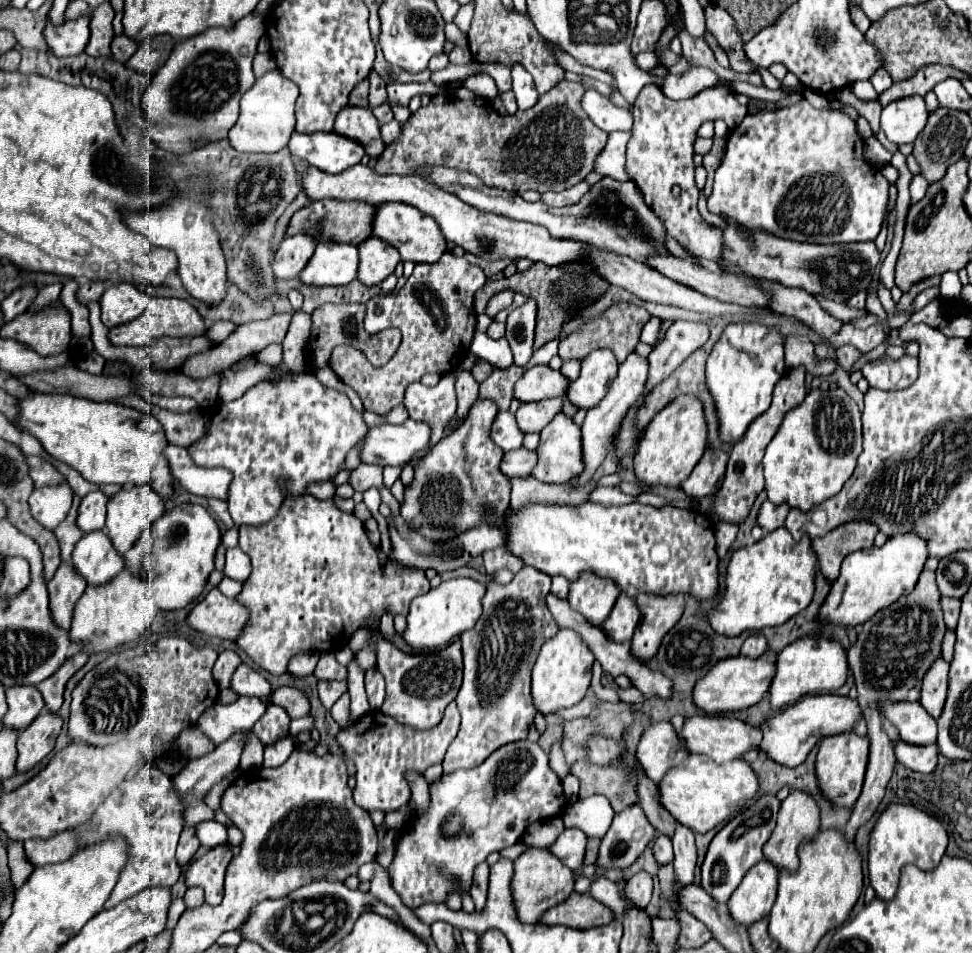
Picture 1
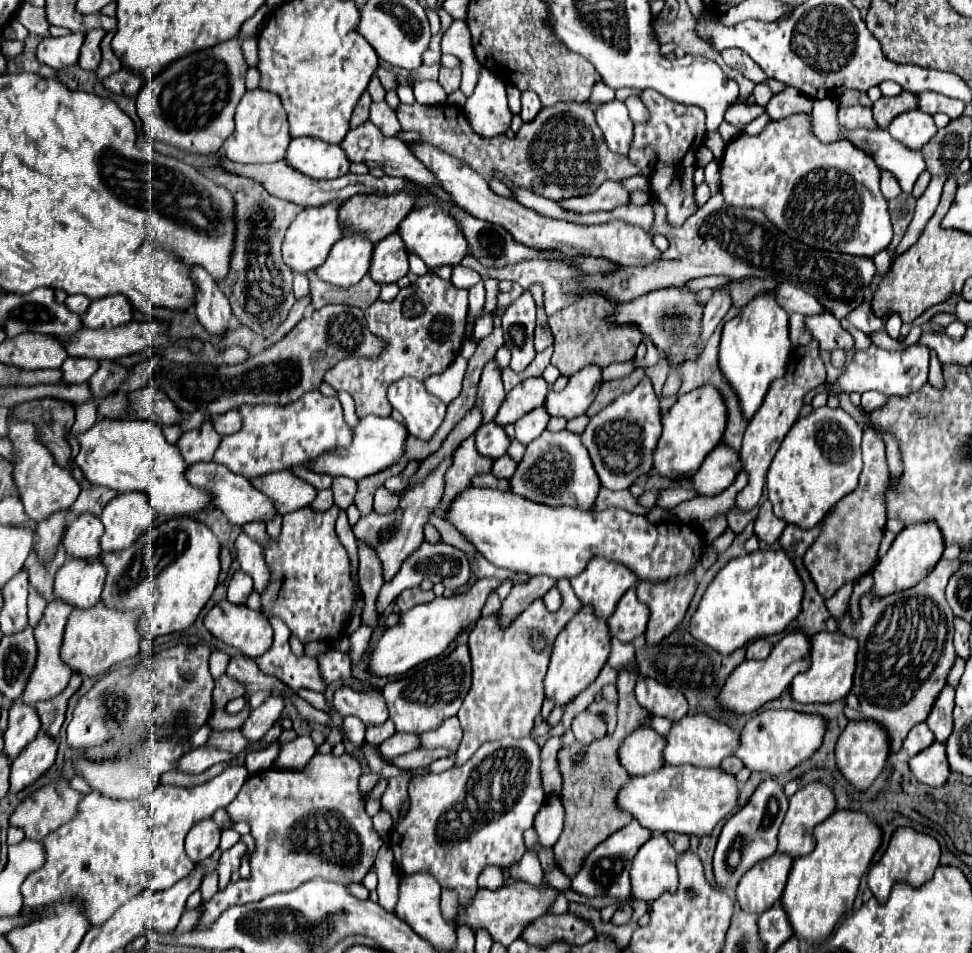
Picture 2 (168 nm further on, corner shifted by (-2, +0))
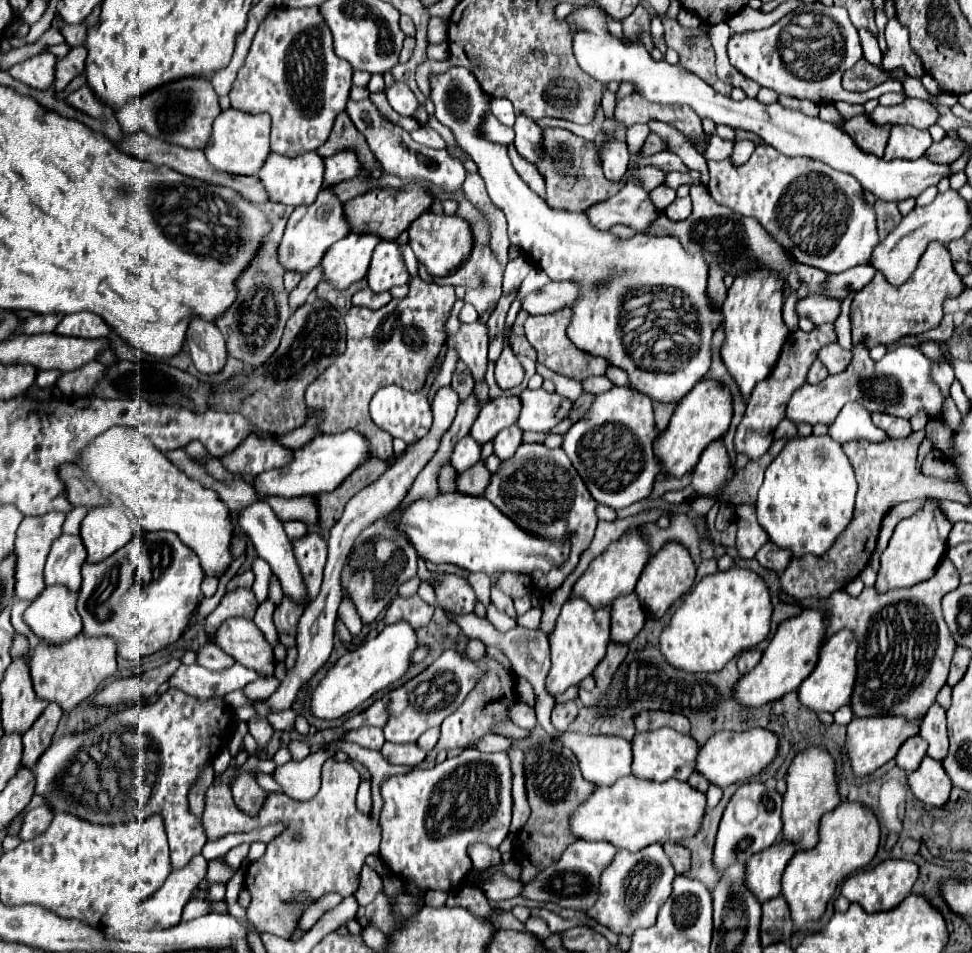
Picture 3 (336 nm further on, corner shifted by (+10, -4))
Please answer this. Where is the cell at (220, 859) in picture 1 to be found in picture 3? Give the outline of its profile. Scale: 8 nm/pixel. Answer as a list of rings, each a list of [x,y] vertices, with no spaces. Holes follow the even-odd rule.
[[[241,843],[241,845],[233,847],[233,849],[223,857],[225,865],[231,867],[231,869],[239,869],[241,861],[247,857],[247,851],[249,851],[249,845],[247,845],[247,843]]]

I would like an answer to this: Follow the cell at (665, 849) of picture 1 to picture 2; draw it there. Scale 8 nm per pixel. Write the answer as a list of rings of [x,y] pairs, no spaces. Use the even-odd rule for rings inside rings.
[[[653,835],[635,855],[631,865],[629,899],[653,903],[663,893],[677,891],[677,853],[665,835]]]

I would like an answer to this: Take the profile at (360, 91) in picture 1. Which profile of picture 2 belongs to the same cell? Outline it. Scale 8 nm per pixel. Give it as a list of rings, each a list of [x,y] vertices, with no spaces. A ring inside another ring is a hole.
[[[365,91],[361,95],[361,99],[359,99],[359,103],[355,105],[355,111],[353,111],[353,117],[351,117],[351,129],[359,127],[359,125],[363,125],[367,121],[367,117],[369,117],[369,105],[371,105],[371,97]]]

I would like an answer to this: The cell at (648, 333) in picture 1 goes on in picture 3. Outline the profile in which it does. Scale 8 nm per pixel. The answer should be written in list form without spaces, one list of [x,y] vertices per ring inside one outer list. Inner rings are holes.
[[[611,367],[611,369],[607,369],[607,373],[605,373],[615,385],[627,385],[627,381],[629,381],[629,375],[627,375],[627,371],[625,369],[621,369],[621,367]]]

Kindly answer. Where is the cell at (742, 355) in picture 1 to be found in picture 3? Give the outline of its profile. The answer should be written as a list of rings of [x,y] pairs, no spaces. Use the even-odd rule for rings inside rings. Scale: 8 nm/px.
[[[767,269],[741,273],[735,277],[729,295],[721,307],[723,313],[723,327],[725,327],[725,341],[721,347],[721,359],[739,385],[741,397],[747,401],[755,383],[769,377],[785,337],[789,333],[787,325],[781,319],[783,307],[783,279]]]

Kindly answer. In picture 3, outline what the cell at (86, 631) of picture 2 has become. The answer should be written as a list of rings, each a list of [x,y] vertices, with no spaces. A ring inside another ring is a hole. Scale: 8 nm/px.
[[[79,633],[69,645],[37,645],[31,657],[31,677],[37,697],[57,701],[63,711],[91,697],[97,685],[117,673],[117,647],[113,637],[85,637]]]

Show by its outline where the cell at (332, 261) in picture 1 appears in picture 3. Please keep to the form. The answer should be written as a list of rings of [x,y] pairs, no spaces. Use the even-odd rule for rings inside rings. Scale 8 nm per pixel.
[[[349,233],[325,253],[321,261],[323,277],[335,287],[345,289],[367,275],[371,253],[379,239],[375,235]]]

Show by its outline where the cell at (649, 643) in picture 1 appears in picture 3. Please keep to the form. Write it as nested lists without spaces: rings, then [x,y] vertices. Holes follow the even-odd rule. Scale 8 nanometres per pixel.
[[[667,543],[645,565],[645,569],[643,569],[643,573],[637,581],[637,587],[635,587],[635,595],[643,603],[643,607],[647,611],[647,617],[663,617],[667,613],[667,609],[683,593],[687,593],[687,589],[693,585],[693,579],[695,579],[695,563],[693,563],[689,551],[679,543]]]

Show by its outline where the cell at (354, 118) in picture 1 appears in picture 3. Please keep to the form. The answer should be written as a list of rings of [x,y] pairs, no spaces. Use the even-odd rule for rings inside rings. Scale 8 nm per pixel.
[[[341,149],[341,153],[325,159],[325,183],[341,183],[345,179],[353,179],[359,171],[361,163],[357,161],[357,153],[353,153],[353,149]]]

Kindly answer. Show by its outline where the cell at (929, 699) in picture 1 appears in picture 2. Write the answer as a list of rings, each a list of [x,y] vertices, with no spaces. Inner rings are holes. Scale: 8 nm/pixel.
[[[947,685],[941,691],[941,697],[937,697],[933,711],[927,717],[927,725],[939,743],[945,743],[953,731],[953,699],[955,699],[955,689]]]

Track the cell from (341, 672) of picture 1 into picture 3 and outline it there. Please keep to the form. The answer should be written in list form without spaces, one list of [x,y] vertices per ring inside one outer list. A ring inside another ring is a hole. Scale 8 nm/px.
[[[237,663],[225,671],[209,671],[201,665],[181,665],[169,679],[169,685],[175,689],[185,691],[197,699],[211,699],[223,697],[225,693],[243,689],[247,683],[265,679],[261,673],[253,673],[253,669],[237,667]]]

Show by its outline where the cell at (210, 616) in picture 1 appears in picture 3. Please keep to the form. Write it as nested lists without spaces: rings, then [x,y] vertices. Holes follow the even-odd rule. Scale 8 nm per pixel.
[[[233,617],[217,629],[213,641],[237,663],[263,675],[273,675],[273,649],[255,621]]]

